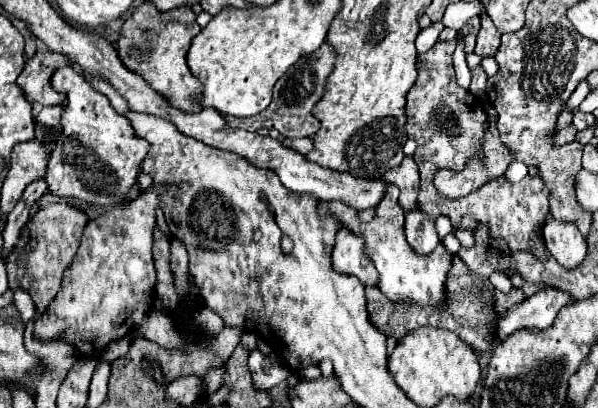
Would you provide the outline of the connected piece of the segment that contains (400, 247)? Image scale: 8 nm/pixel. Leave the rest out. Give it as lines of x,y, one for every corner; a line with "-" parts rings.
388,186
386,196
378,204
378,210
392,210
386,216
374,216
372,222
362,224
356,218
356,212
346,208
344,216
348,214
348,228
352,232
358,232
366,240
366,252
372,258
380,280
378,288
380,292
390,300
390,302
410,302
418,306
434,306
434,308
444,308
446,304
446,276
448,270
452,268
452,256
446,252
446,248
440,244
432,254
428,256
418,256
406,242
404,236
404,212
398,204
398,188

